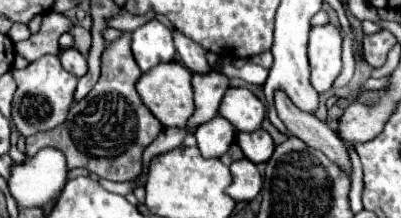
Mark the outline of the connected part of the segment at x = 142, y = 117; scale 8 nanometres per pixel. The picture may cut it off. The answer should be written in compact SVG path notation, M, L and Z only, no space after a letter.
M124 32L124 36L116 42L110 42L102 54L102 74L96 82L96 86L80 100L74 102L66 122L56 126L54 130L38 132L26 138L26 154L36 154L42 146L54 146L60 148L66 154L68 168L88 168L90 172L98 174L100 178L114 180L114 182L124 182L124 180L134 180L142 172L142 150L162 132L160 120L146 108L142 98L136 92L136 82L142 76L130 48L130 32Z

